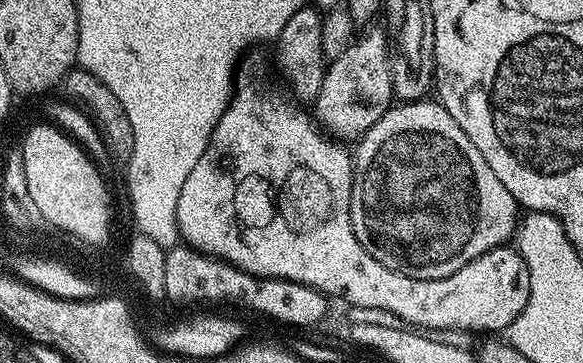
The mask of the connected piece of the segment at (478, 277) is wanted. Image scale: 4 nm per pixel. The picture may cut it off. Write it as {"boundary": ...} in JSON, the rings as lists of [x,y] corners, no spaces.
{"boundary":[[[257,57],[254,61],[245,59],[238,64],[233,96],[229,98],[225,114],[213,128],[205,154],[195,167],[191,167],[191,175],[187,175],[187,183],[183,183],[183,191],[179,191],[177,232],[180,240],[201,253],[230,261],[235,267],[256,277],[274,277],[310,285],[330,298],[342,297],[349,305],[358,305],[361,309],[382,309],[398,317],[393,318],[398,322],[406,321],[406,326],[421,331],[470,329],[473,333],[493,335],[496,329],[508,330],[513,320],[527,307],[529,298],[529,272],[520,252],[513,247],[492,249],[450,277],[430,281],[411,279],[383,267],[379,259],[363,251],[363,243],[359,243],[359,239],[355,239],[355,231],[351,231],[352,152],[348,148],[345,150],[340,140],[326,136],[315,124],[310,110],[308,113],[300,109],[305,107],[289,97],[273,89],[263,58]]]}

